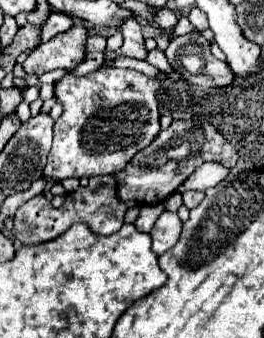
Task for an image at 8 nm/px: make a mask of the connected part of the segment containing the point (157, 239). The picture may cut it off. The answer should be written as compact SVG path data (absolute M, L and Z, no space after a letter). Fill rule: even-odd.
M163 211L159 215L159 219L155 221L153 229L151 229L153 251L157 255L163 255L171 247L175 247L175 243L179 241L179 233L181 233L181 219L179 219L179 215L171 213L171 211Z

